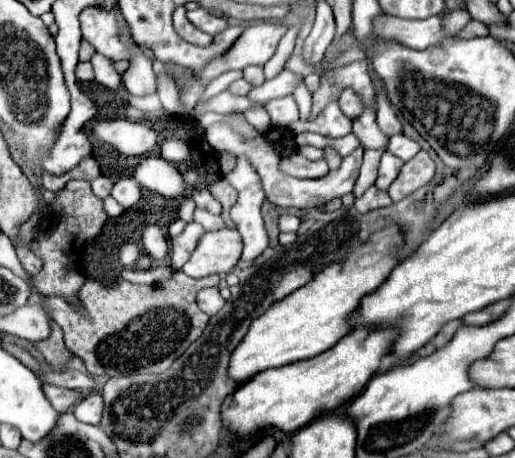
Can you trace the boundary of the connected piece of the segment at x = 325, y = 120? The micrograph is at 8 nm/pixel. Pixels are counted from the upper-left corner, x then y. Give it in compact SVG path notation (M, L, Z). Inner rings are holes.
M333 100L315 120L309 122L295 122L295 132L317 132L329 138L341 138L351 132L351 120L339 112L337 100Z

